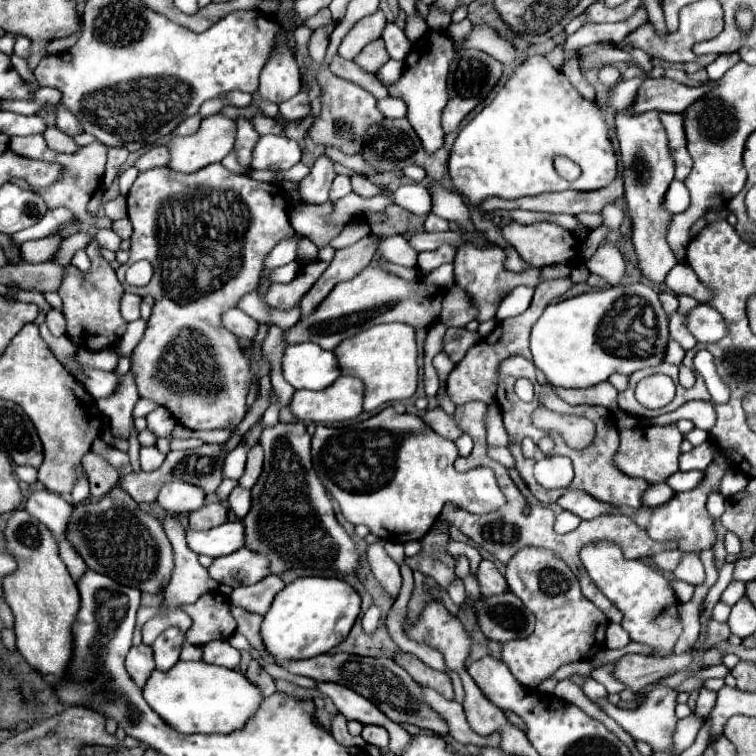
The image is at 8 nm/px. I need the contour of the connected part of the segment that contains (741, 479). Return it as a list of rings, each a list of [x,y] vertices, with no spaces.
[[[730,468],[728,474],[722,476],[720,492],[724,494],[724,498],[730,498],[730,496],[742,492],[746,486],[748,486],[748,478],[746,478],[742,472],[736,472],[734,468]]]

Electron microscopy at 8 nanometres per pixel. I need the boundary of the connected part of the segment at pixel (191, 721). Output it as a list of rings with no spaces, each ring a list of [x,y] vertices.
[[[178,662],[168,672],[154,670],[150,680],[144,686],[144,698],[154,712],[158,712],[172,728],[176,728],[178,732],[184,732],[184,734],[194,734],[194,732],[232,734],[234,730],[242,730],[242,726],[246,726],[248,718],[258,710],[258,704],[262,704],[262,700],[264,700],[258,686],[254,686],[254,682],[250,682],[242,672],[206,664],[206,662]]]

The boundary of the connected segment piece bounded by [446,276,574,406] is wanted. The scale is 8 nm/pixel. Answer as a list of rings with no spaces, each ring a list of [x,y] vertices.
[[[564,276],[564,278],[554,278],[554,280],[546,280],[542,282],[536,292],[534,292],[534,300],[530,304],[530,308],[516,316],[516,318],[508,318],[504,322],[498,322],[498,326],[492,330],[490,336],[482,338],[476,346],[472,346],[468,350],[468,354],[462,358],[462,362],[458,362],[454,366],[454,370],[450,372],[448,376],[448,382],[446,382],[446,390],[448,390],[448,396],[450,400],[460,406],[460,404],[466,404],[466,402],[472,402],[472,400],[480,400],[484,404],[490,404],[494,402],[494,396],[496,396],[496,388],[498,388],[498,366],[502,360],[510,358],[510,356],[524,356],[528,360],[532,360],[532,354],[530,354],[530,348],[528,348],[528,338],[530,338],[530,330],[534,326],[534,322],[542,316],[542,312],[546,310],[546,306],[562,296],[564,292],[568,292],[572,288],[572,280],[570,276]]]

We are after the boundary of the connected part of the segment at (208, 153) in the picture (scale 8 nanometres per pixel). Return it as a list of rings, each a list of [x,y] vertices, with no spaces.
[[[214,114],[202,120],[200,128],[196,134],[192,136],[184,136],[184,138],[170,138],[166,142],[166,148],[170,152],[170,160],[168,160],[168,168],[170,170],[178,170],[182,174],[192,174],[208,164],[220,162],[228,152],[232,152],[234,148],[234,140],[236,140],[236,122],[230,118],[224,118],[222,114]]]

